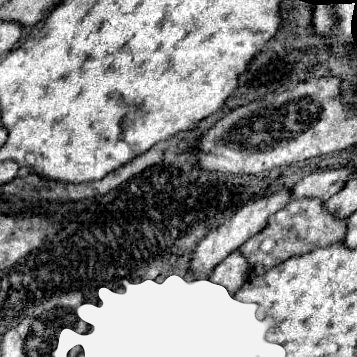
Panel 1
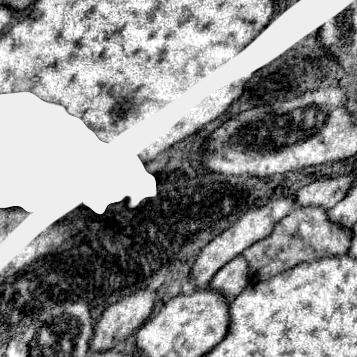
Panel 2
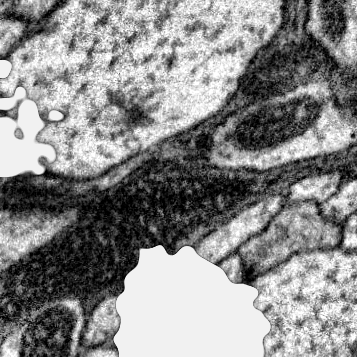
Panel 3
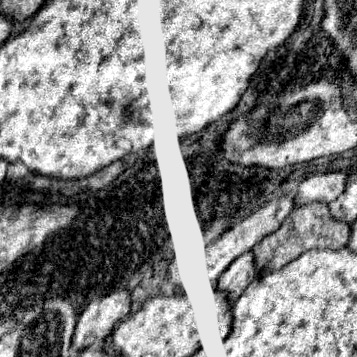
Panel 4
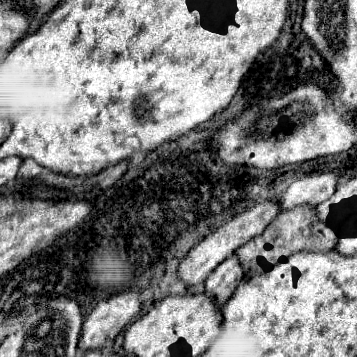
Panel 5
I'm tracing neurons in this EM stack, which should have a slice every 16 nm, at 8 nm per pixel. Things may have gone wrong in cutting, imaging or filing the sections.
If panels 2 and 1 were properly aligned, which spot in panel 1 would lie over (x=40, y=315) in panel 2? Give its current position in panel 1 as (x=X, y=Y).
(x=35, y=309)

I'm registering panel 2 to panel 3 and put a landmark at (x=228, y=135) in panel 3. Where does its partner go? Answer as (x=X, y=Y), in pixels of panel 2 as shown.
(x=230, y=138)

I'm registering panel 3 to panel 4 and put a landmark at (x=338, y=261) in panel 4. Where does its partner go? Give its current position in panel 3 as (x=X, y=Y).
(x=329, y=262)

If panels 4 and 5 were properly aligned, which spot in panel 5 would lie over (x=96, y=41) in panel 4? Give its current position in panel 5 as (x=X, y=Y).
(x=110, y=39)

